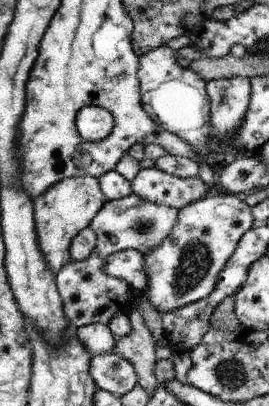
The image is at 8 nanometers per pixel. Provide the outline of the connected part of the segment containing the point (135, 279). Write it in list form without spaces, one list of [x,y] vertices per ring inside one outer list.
[[[136,249],[120,250],[108,258],[108,275],[114,275],[118,281],[131,284],[140,293],[146,289],[146,272],[143,255]]]

